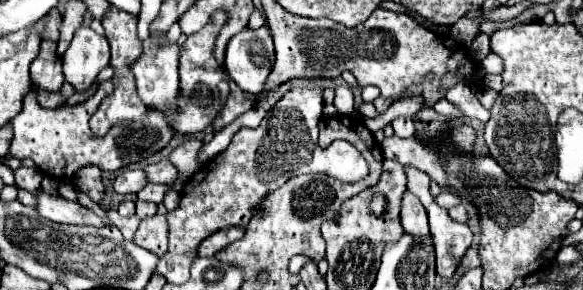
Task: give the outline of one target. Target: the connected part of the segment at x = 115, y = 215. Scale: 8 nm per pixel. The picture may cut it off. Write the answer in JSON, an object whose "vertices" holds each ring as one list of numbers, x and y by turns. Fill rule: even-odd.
{"vertices":[[107,210,107,218,123,232,123,236,125,236,127,240,133,238,133,234,137,232,137,226,139,226,139,222,141,222,137,216,123,218,123,216,119,216,119,212,115,212,115,210]]}

